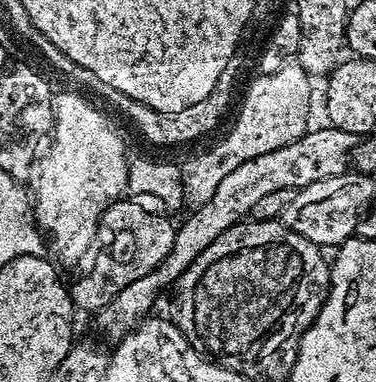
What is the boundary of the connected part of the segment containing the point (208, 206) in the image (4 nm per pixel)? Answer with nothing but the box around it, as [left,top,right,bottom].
[95,125,358,339]

